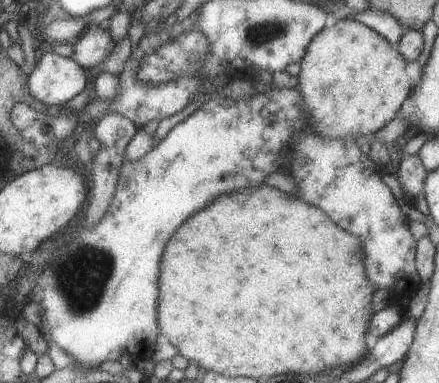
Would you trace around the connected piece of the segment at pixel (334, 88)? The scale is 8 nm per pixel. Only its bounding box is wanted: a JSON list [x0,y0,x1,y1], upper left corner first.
[298,19,414,139]

